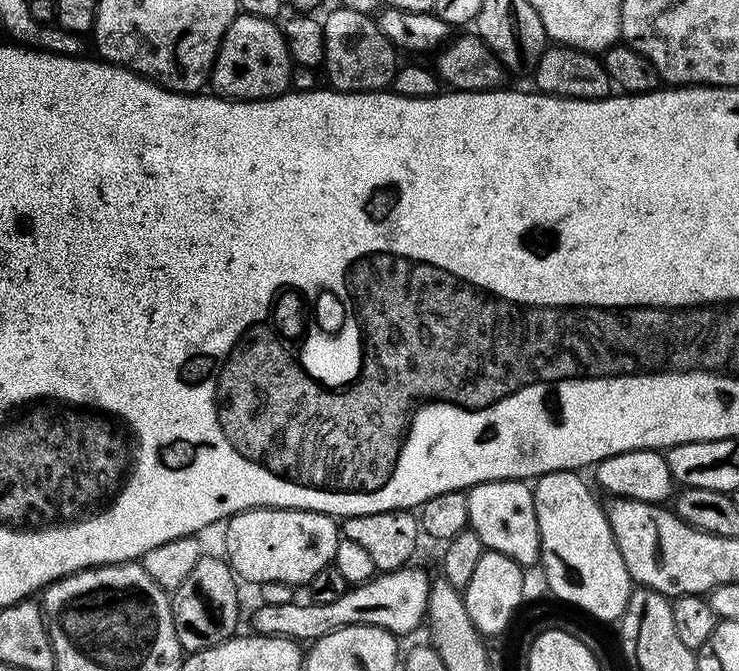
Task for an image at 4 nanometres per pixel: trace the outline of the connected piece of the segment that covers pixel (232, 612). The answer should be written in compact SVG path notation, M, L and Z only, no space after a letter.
M201 555L199 562L196 563L196 569L191 574L191 579L194 584L196 580L196 588L185 587L177 595L181 595L177 600L175 597L175 607L172 609L178 642L185 653L201 652L224 640L232 639L237 631L236 619L240 616L240 596L236 593L238 576L227 559L219 560L216 556Z

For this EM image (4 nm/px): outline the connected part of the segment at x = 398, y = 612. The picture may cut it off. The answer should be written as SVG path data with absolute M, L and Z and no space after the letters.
M405 566L395 568L392 572L380 572L365 584L345 587L346 590L341 596L336 596L325 604L261 603L252 616L251 631L261 636L287 636L293 642L315 642L318 637L332 632L335 628L345 628L351 624L378 626L393 634L412 632L420 623L425 623L428 614L429 583L427 575L424 576L420 569L412 567Z

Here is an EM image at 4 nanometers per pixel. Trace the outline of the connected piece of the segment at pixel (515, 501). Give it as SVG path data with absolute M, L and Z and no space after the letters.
M485 480L467 489L468 528L483 547L505 555L514 563L527 566L542 556L540 531L536 517L536 497L523 480Z

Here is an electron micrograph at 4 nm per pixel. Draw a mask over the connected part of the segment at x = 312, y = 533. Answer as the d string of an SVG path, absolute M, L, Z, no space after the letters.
M249 508L247 512L235 513L227 524L224 548L229 552L227 555L230 557L231 567L243 579L245 576L246 579L253 580L253 585L256 586L264 583L298 586L307 580L308 583L315 581L316 575L325 571L335 561L336 548L342 539L341 529L333 517L325 512L303 512L300 508Z

